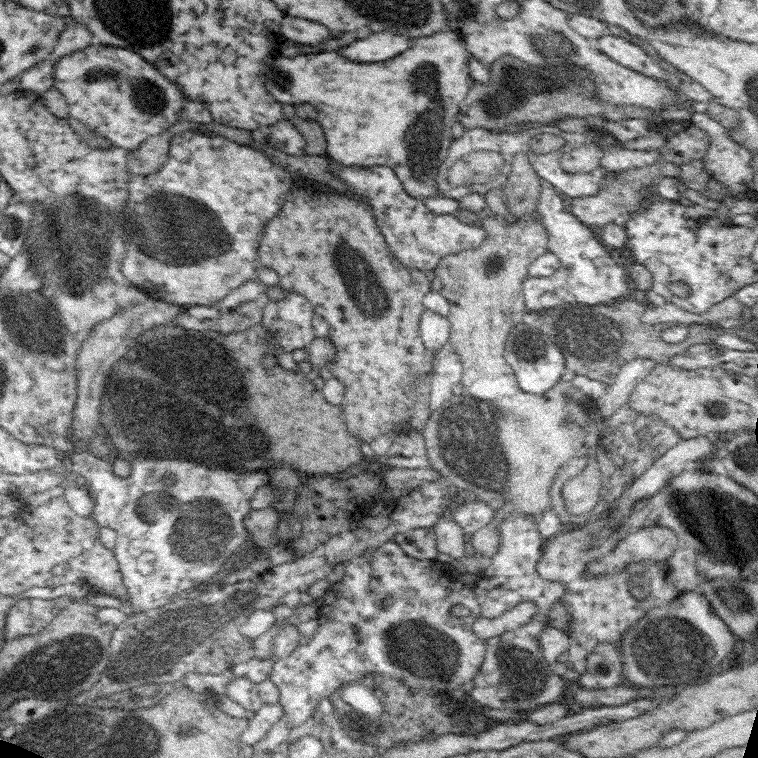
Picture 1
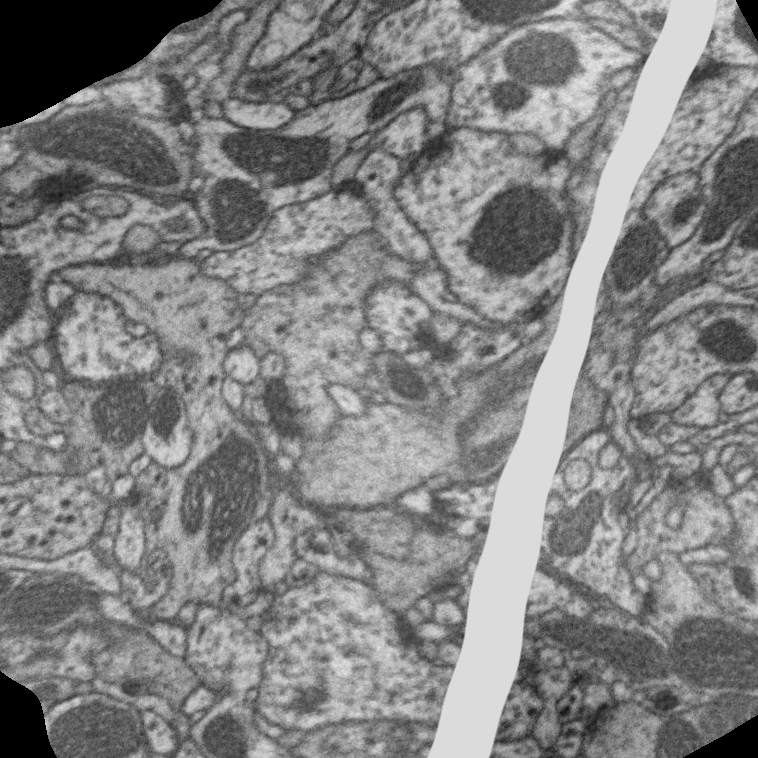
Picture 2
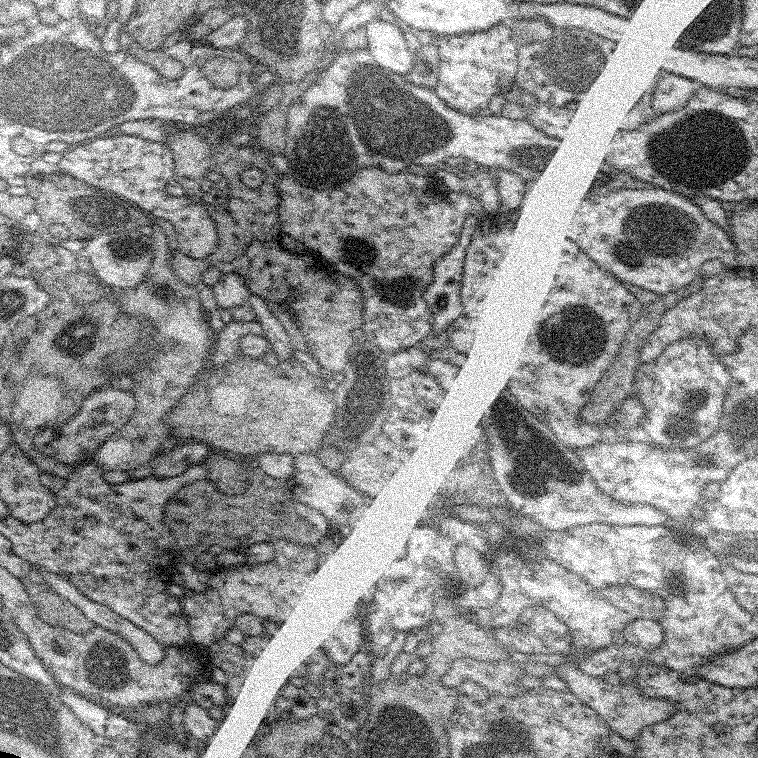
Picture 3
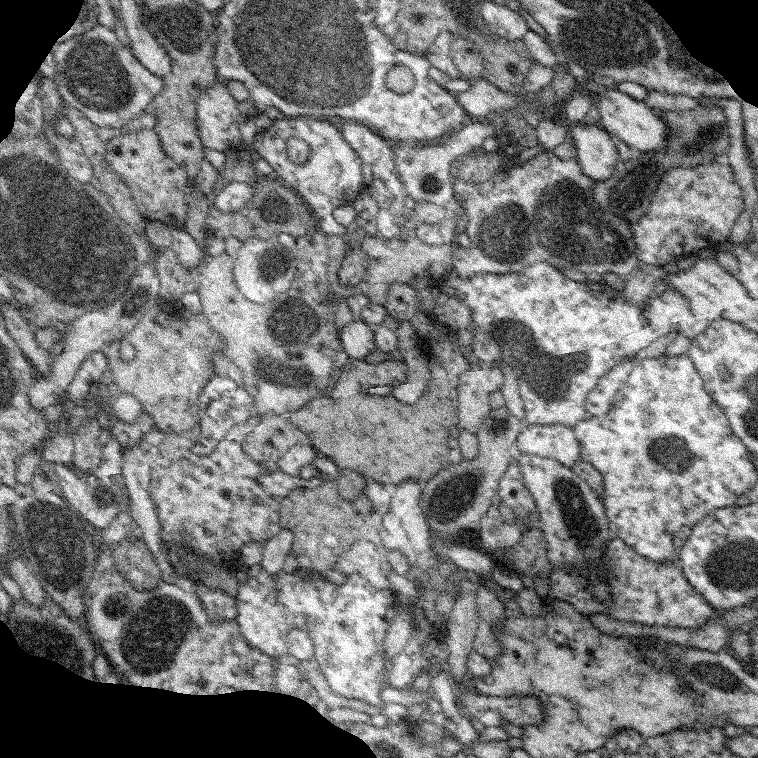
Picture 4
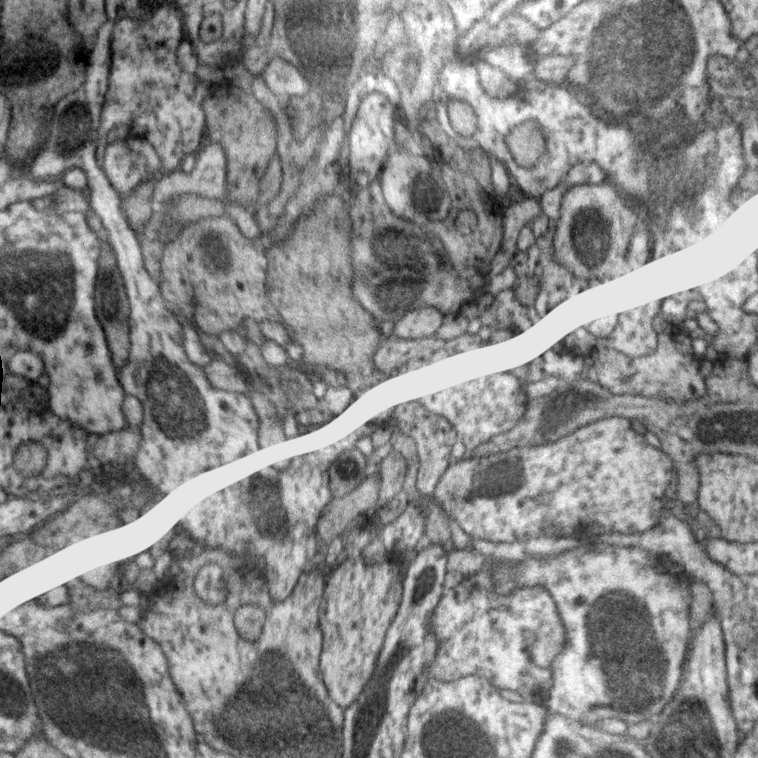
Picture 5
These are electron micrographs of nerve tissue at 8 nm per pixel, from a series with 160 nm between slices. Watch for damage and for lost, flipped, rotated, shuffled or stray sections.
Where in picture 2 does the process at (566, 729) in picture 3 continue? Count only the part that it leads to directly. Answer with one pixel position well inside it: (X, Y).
(751, 589)

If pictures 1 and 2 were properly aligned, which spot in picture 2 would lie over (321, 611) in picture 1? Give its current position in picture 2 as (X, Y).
(420, 644)

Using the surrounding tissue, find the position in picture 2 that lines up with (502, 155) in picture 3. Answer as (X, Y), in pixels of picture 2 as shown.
(395, 102)

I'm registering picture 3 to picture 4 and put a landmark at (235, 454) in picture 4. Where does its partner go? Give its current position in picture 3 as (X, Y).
(97, 483)

